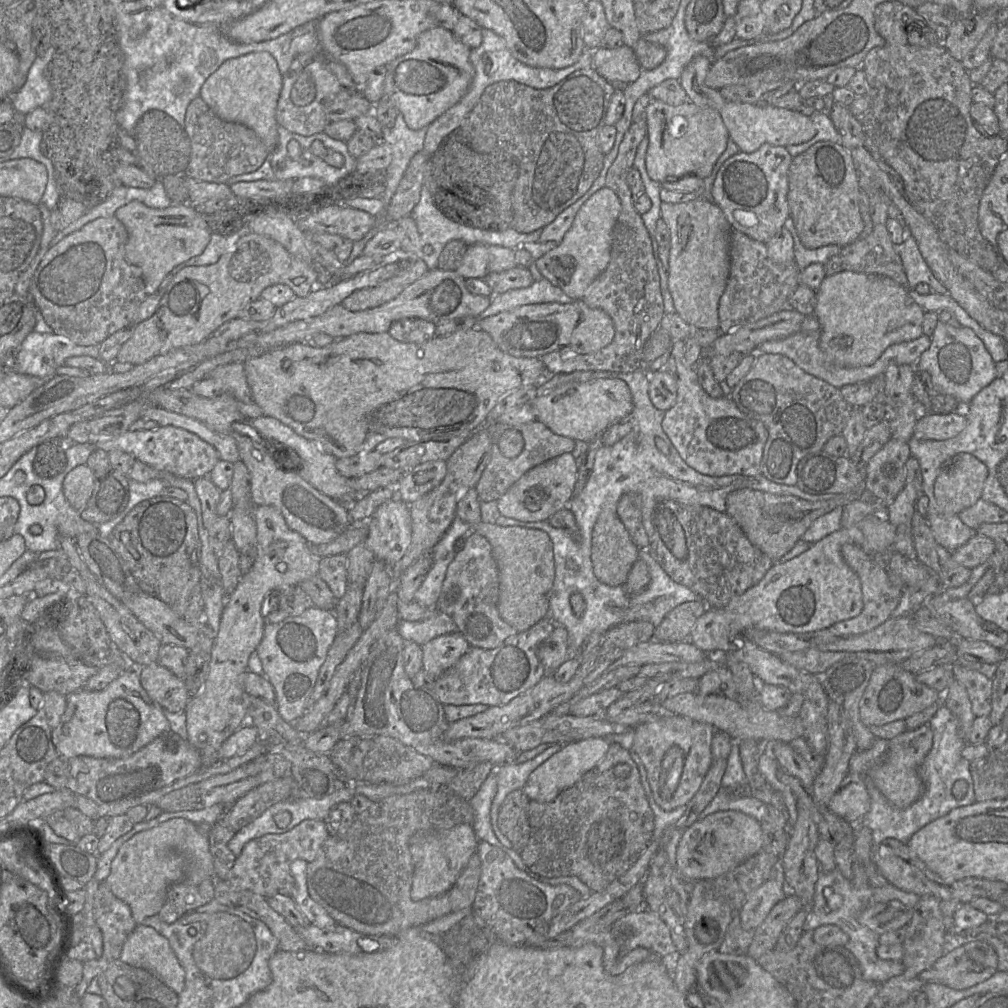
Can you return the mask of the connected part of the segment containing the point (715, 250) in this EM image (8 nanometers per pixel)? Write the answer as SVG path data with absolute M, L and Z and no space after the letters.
M704 198L686 203L662 202L660 211L671 237L667 281L675 312L692 329L718 330L719 300L730 273L732 227L722 210Z

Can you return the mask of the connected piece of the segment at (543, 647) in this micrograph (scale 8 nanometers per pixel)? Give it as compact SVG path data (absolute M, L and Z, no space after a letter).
M556 625L552 634L540 645L538 656L548 674L552 674L566 662L570 658L567 629Z

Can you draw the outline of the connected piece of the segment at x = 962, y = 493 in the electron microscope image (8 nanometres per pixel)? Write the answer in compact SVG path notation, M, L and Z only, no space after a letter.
M959 453L946 462L934 483L940 513L958 515L980 498L988 475L987 466L969 453Z

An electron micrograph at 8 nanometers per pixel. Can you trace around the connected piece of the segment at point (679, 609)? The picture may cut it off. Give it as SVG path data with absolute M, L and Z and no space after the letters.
M703 600L682 603L670 611L655 629L654 639L661 642L689 641L690 633L707 605Z

